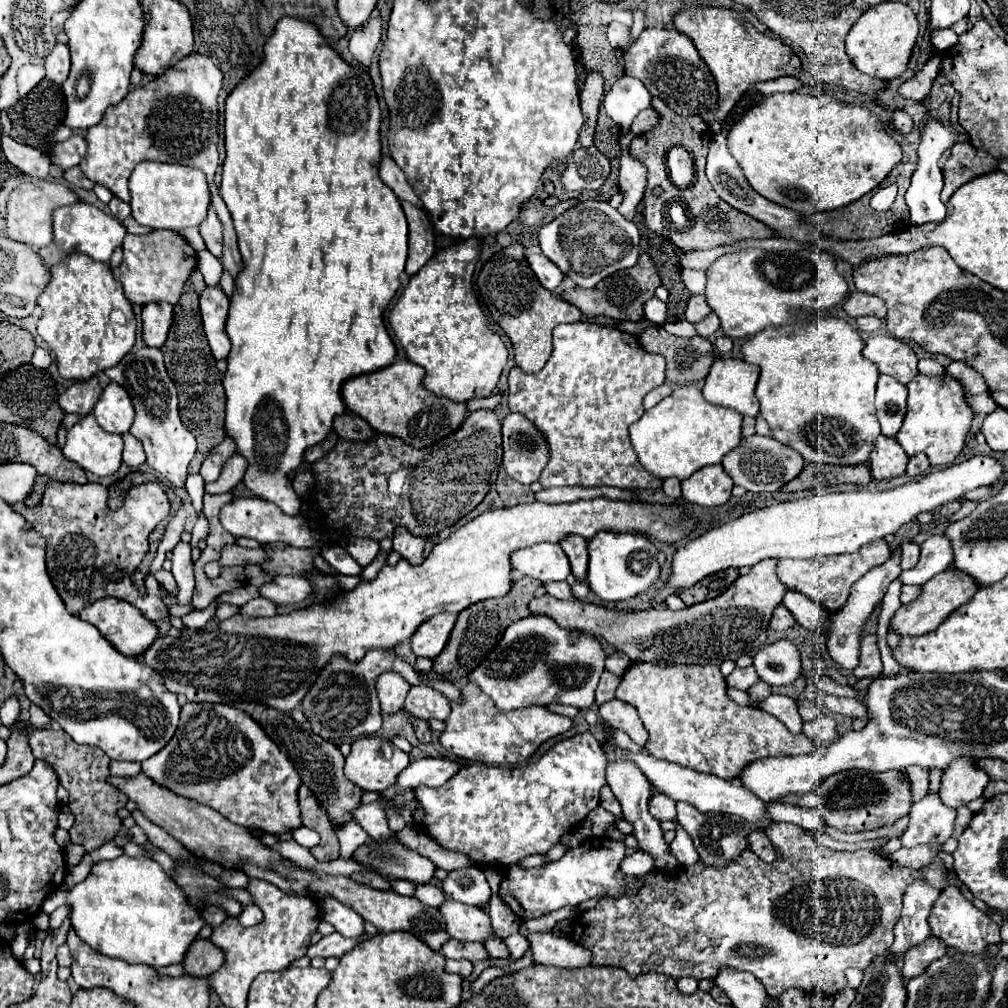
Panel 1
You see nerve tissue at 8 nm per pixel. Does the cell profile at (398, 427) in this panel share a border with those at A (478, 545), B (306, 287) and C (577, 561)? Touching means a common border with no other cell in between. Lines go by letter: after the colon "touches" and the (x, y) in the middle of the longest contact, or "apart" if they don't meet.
A: apart
B: touches (359, 375)
C: apart

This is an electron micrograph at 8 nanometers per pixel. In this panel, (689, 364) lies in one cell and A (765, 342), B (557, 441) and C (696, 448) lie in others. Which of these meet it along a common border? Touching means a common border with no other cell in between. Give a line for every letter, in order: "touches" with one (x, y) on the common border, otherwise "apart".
A: apart
B: touches (654, 353)
C: touches (683, 384)

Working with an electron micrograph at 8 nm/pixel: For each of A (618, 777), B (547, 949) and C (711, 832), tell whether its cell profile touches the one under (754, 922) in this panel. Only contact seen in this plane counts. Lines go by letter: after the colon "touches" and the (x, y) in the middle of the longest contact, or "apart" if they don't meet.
A: touches (667, 874)
B: touches (584, 947)
C: touches (724, 866)

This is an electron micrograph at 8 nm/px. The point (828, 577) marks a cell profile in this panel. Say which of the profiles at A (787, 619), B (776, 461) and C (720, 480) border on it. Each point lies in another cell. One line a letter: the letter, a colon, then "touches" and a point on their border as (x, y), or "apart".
A: apart
B: apart
C: apart

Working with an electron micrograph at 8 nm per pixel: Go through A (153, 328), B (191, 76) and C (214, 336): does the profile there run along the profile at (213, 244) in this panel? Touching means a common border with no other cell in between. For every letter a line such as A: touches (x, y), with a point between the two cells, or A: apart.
A: apart
B: touches (222, 229)
C: apart

